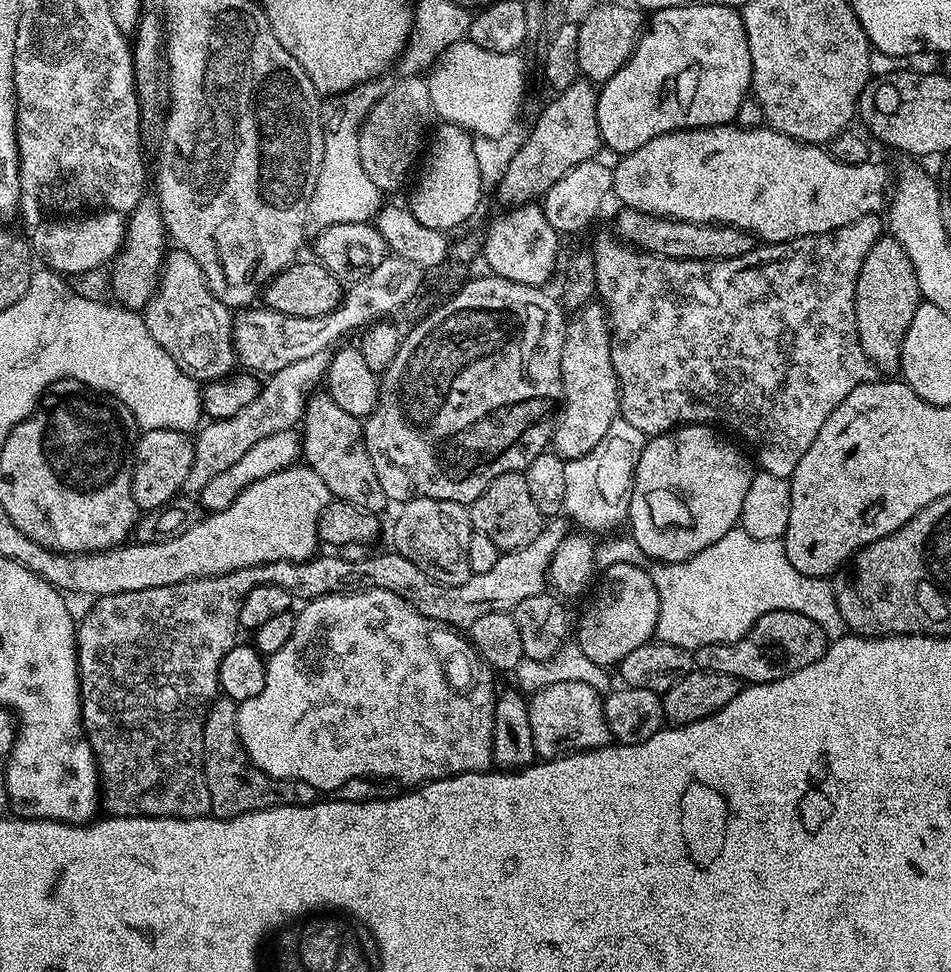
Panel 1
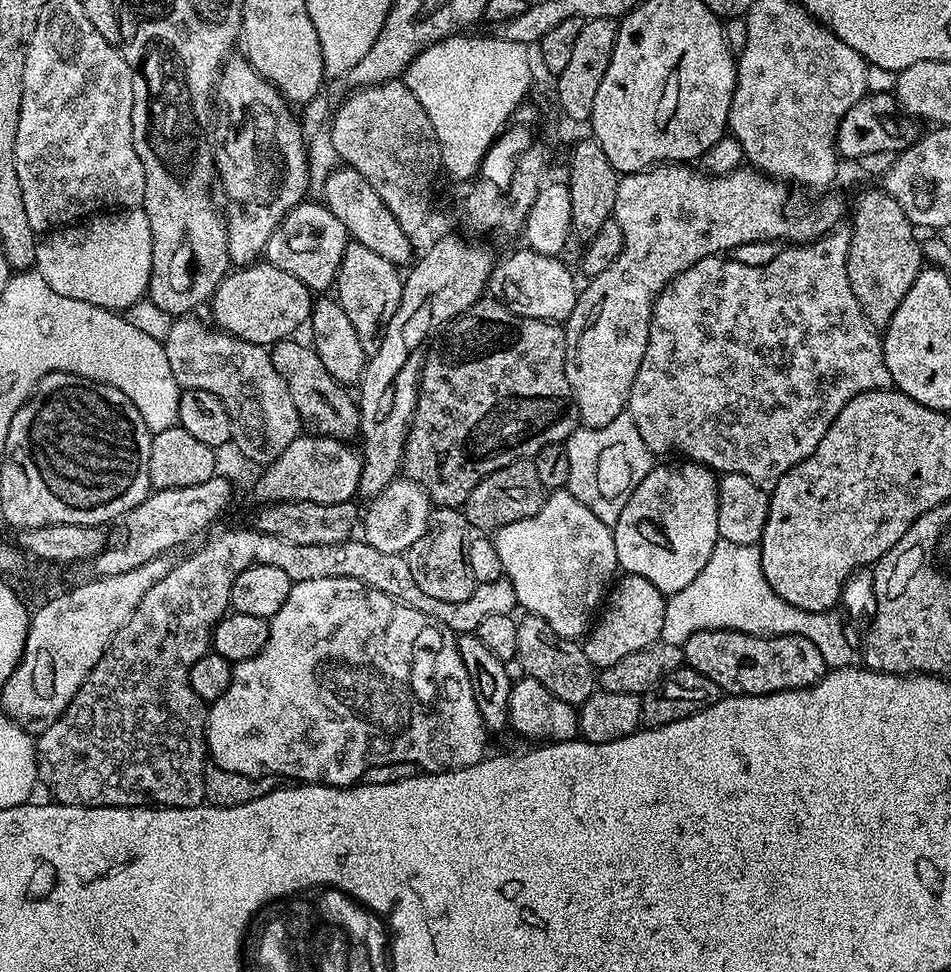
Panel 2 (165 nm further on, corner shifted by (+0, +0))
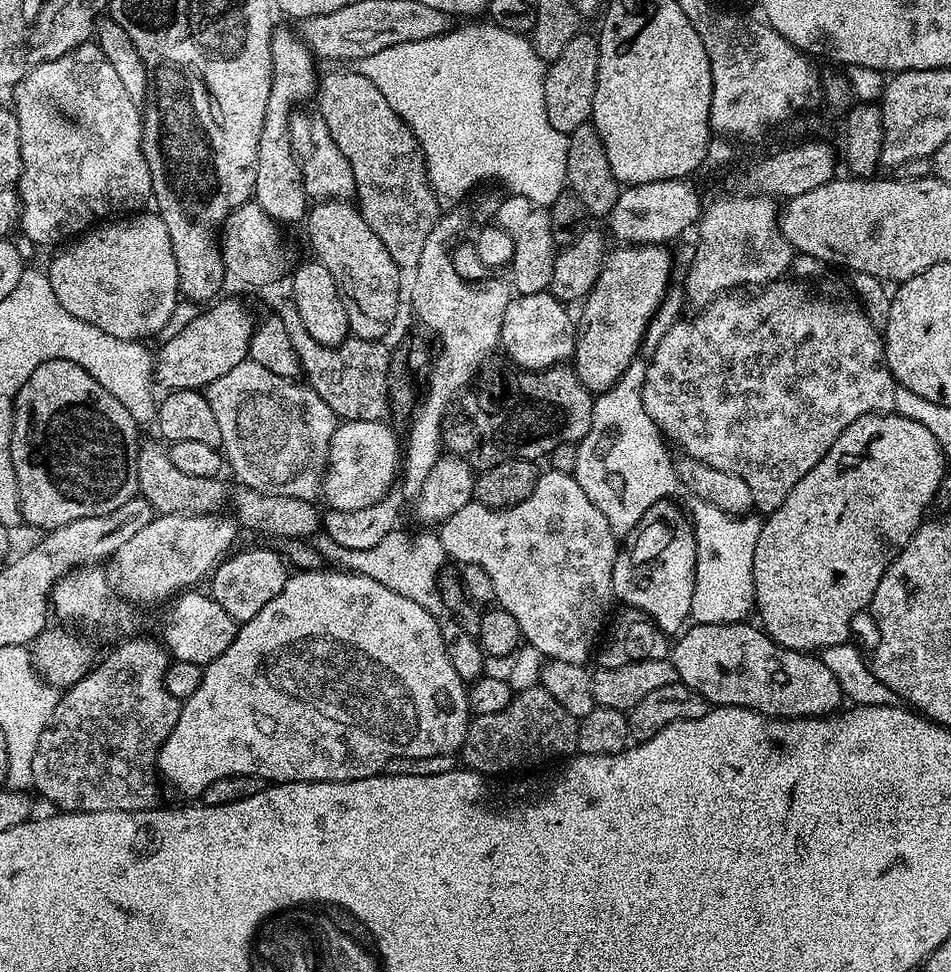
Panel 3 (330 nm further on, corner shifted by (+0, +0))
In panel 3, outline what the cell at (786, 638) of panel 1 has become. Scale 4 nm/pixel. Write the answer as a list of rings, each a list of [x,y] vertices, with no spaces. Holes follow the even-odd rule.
[[[752,622],[738,624],[693,623],[679,637],[681,640],[677,644],[673,643],[670,648],[670,659],[676,668],[679,683],[690,686],[690,690],[702,694],[702,698],[708,701],[709,705],[749,708],[762,713],[763,716],[782,720],[807,720],[810,716],[827,716],[835,713],[841,707],[842,693],[838,682],[834,679],[834,674],[830,674],[823,659],[811,652],[795,652],[789,648],[778,646],[766,635],[763,627],[753,624]]]

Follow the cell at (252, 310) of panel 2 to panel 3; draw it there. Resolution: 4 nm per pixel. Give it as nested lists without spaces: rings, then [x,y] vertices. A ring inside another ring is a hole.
[[[220,298],[205,310],[197,311],[194,322],[186,330],[163,341],[154,356],[154,380],[164,390],[177,388],[207,389],[214,378],[222,378],[248,359],[254,319],[252,312],[240,300]]]

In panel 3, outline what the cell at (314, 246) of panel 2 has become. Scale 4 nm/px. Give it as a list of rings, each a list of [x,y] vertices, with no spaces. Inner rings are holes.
[[[249,202],[238,206],[222,225],[219,233],[220,253],[229,277],[241,280],[252,288],[272,284],[280,276],[280,232],[277,221],[271,220],[259,204]]]

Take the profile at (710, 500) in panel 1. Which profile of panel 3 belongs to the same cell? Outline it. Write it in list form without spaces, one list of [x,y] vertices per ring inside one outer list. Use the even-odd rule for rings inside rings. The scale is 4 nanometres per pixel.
[[[667,499],[650,506],[635,530],[623,537],[614,562],[612,591],[619,603],[621,600],[652,616],[656,628],[664,634],[679,633],[689,623],[696,585],[696,535],[686,519],[685,509],[683,512],[672,503],[676,502]]]

